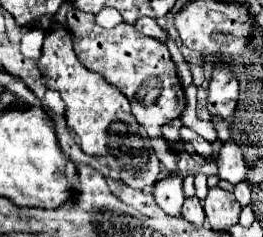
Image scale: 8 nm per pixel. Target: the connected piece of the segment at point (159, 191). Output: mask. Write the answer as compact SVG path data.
M170 175L154 185L154 199L160 205L160 209L168 215L180 215L182 203L184 203L184 191L182 191L182 177Z

